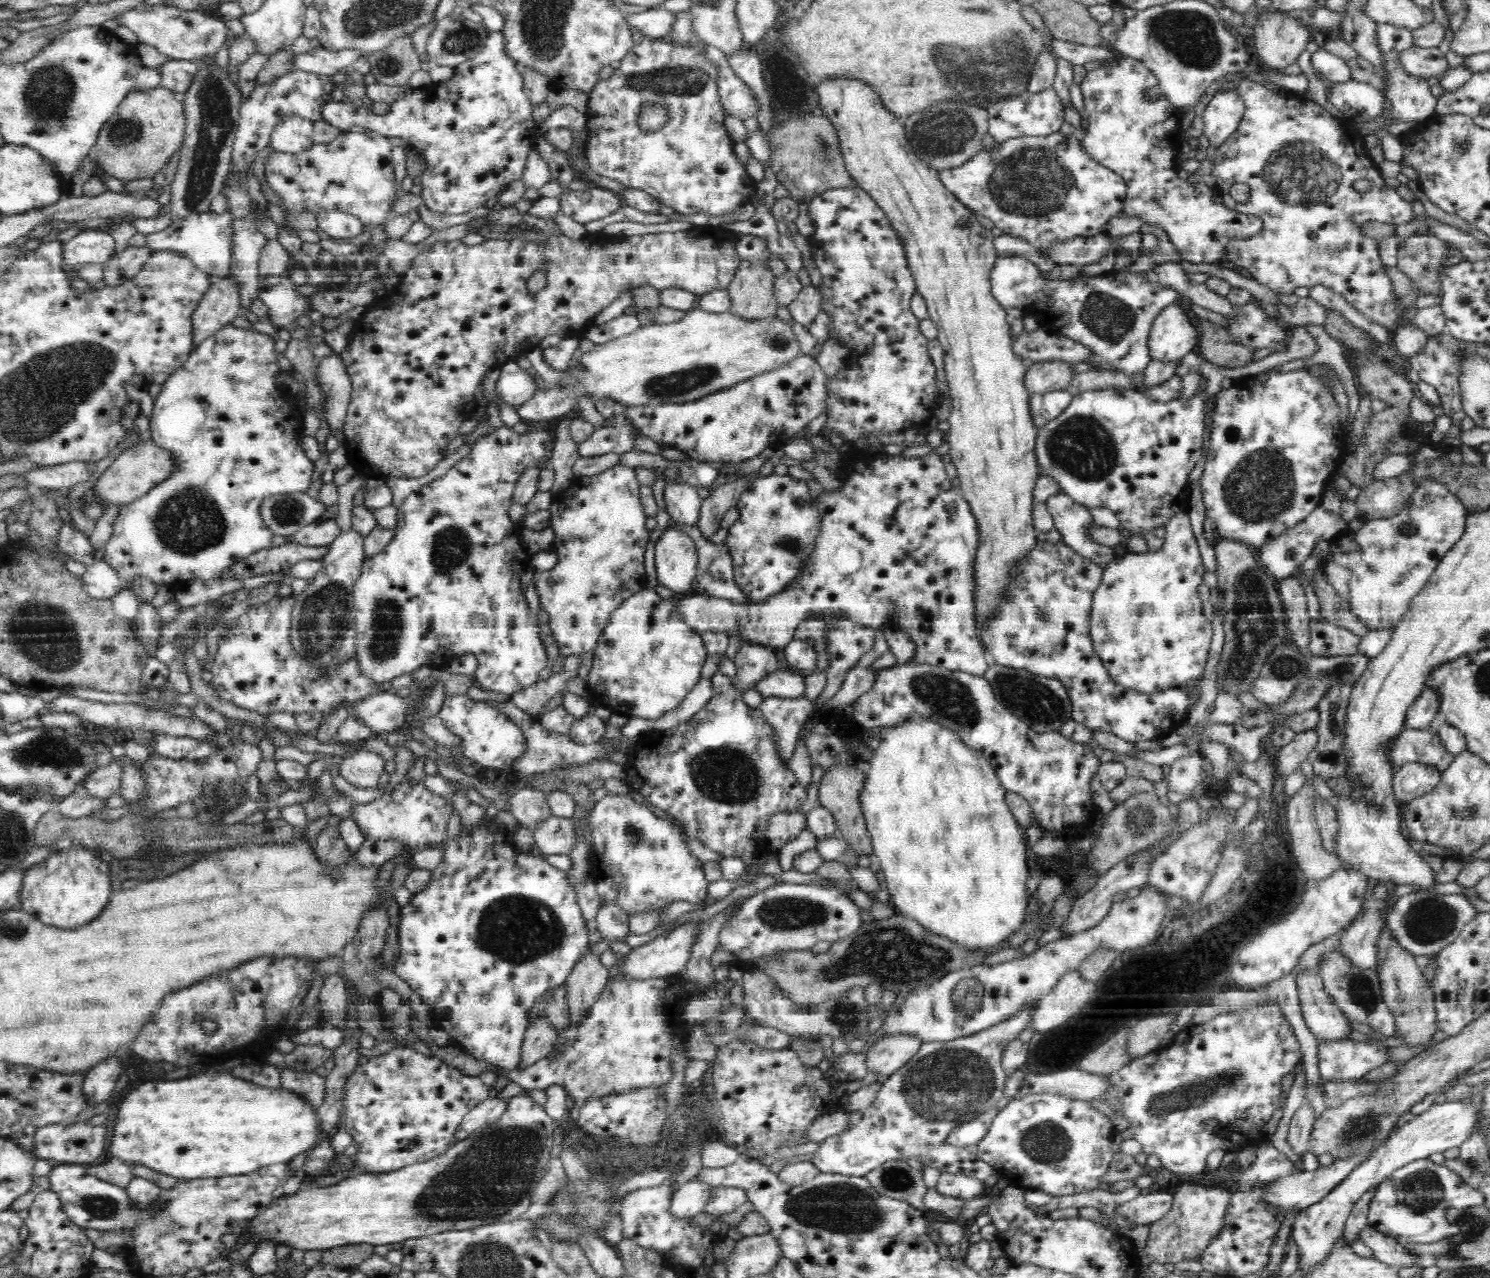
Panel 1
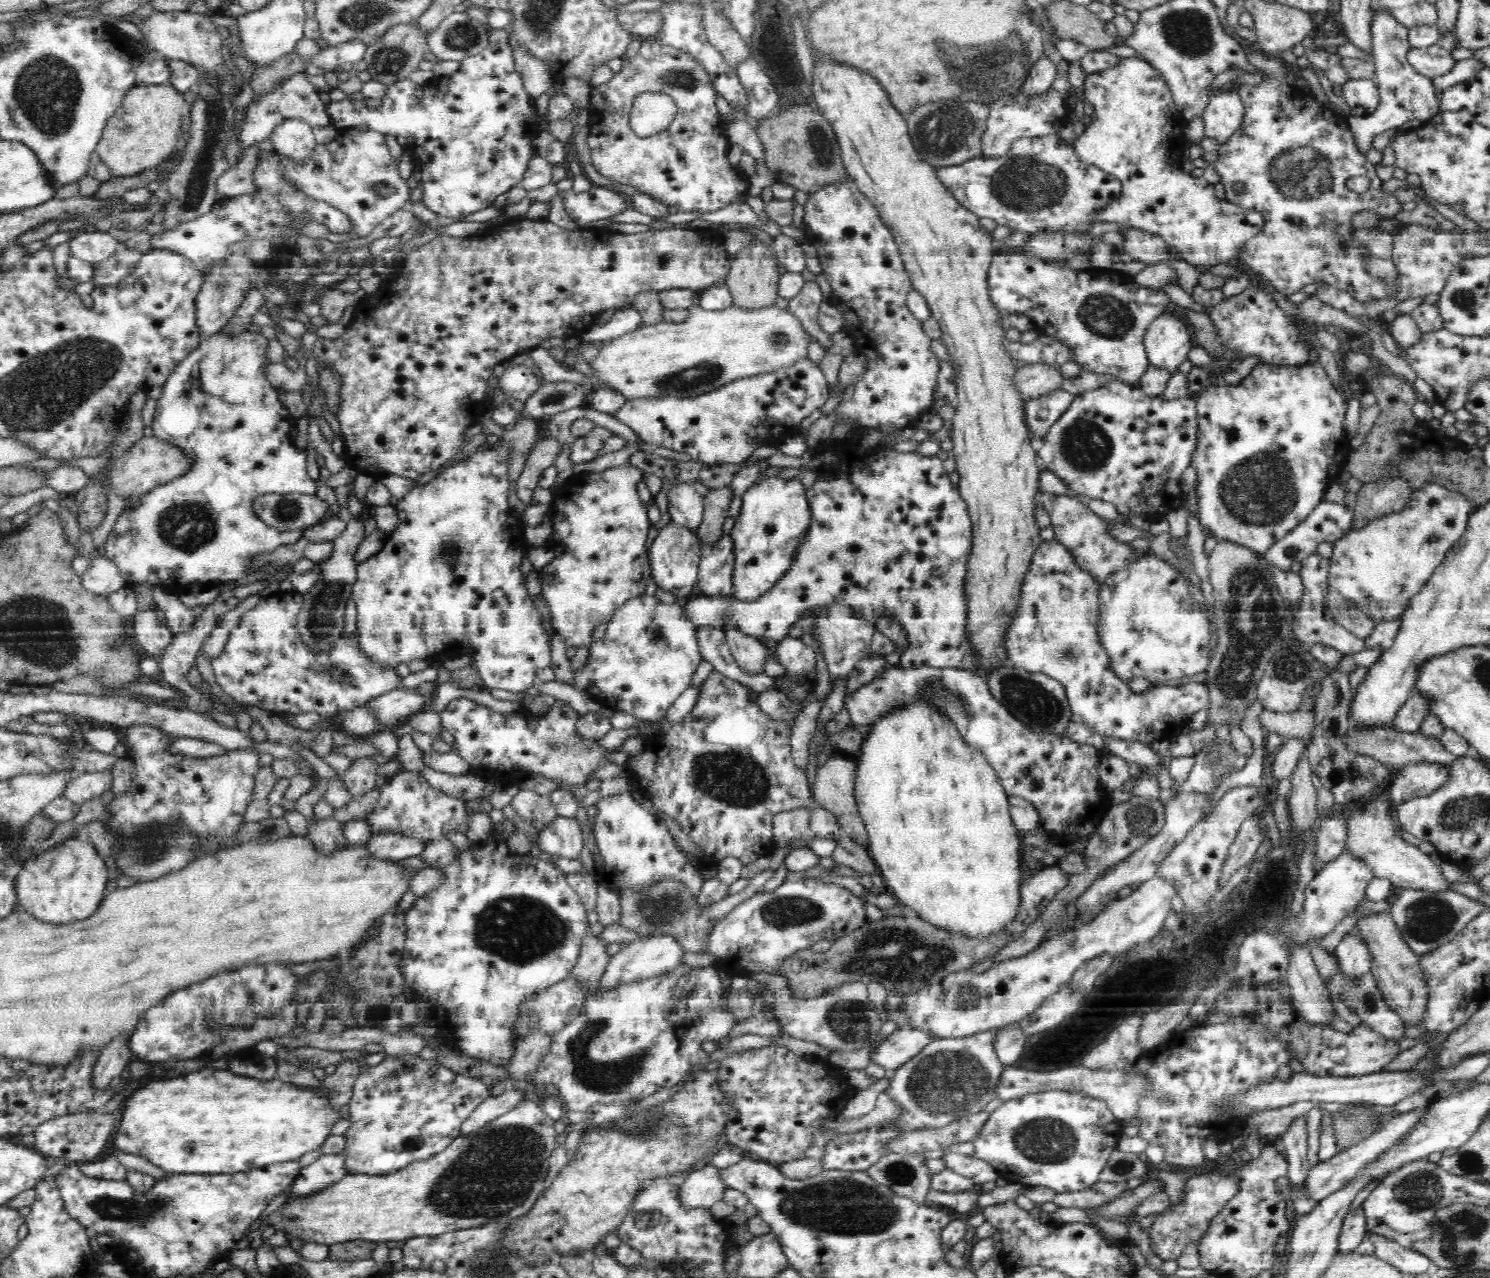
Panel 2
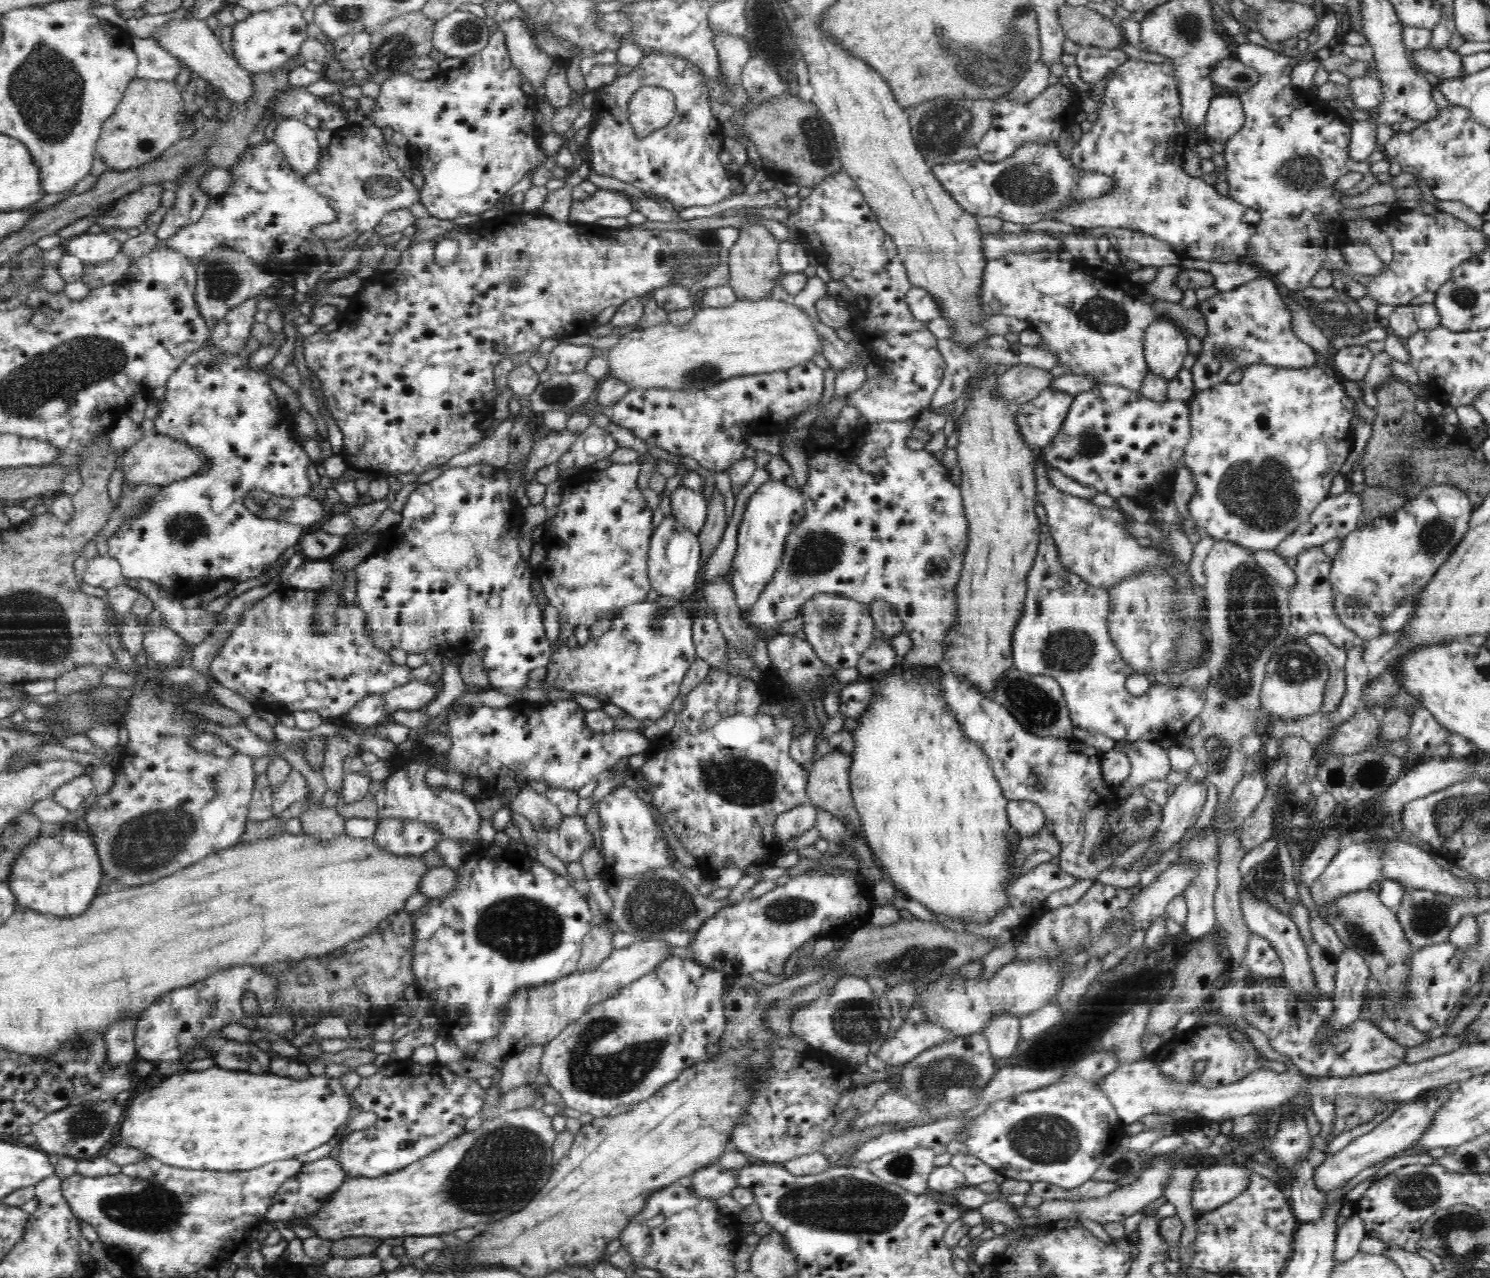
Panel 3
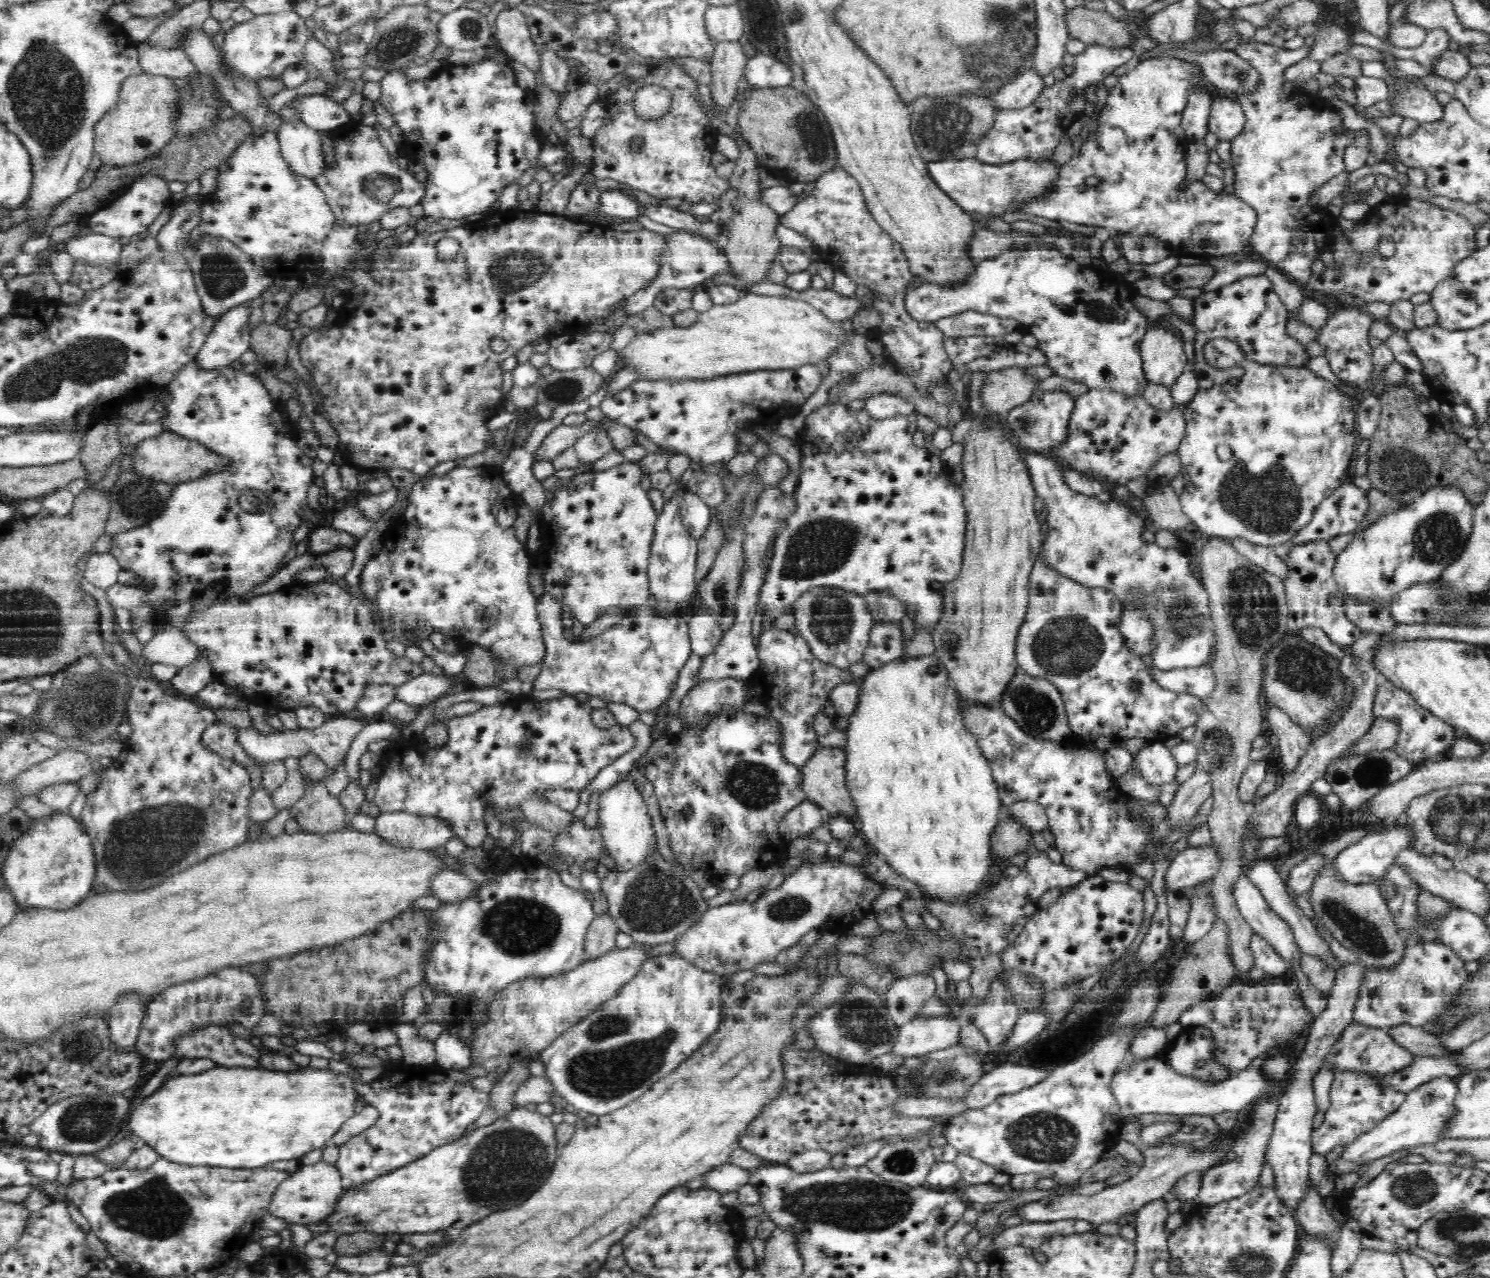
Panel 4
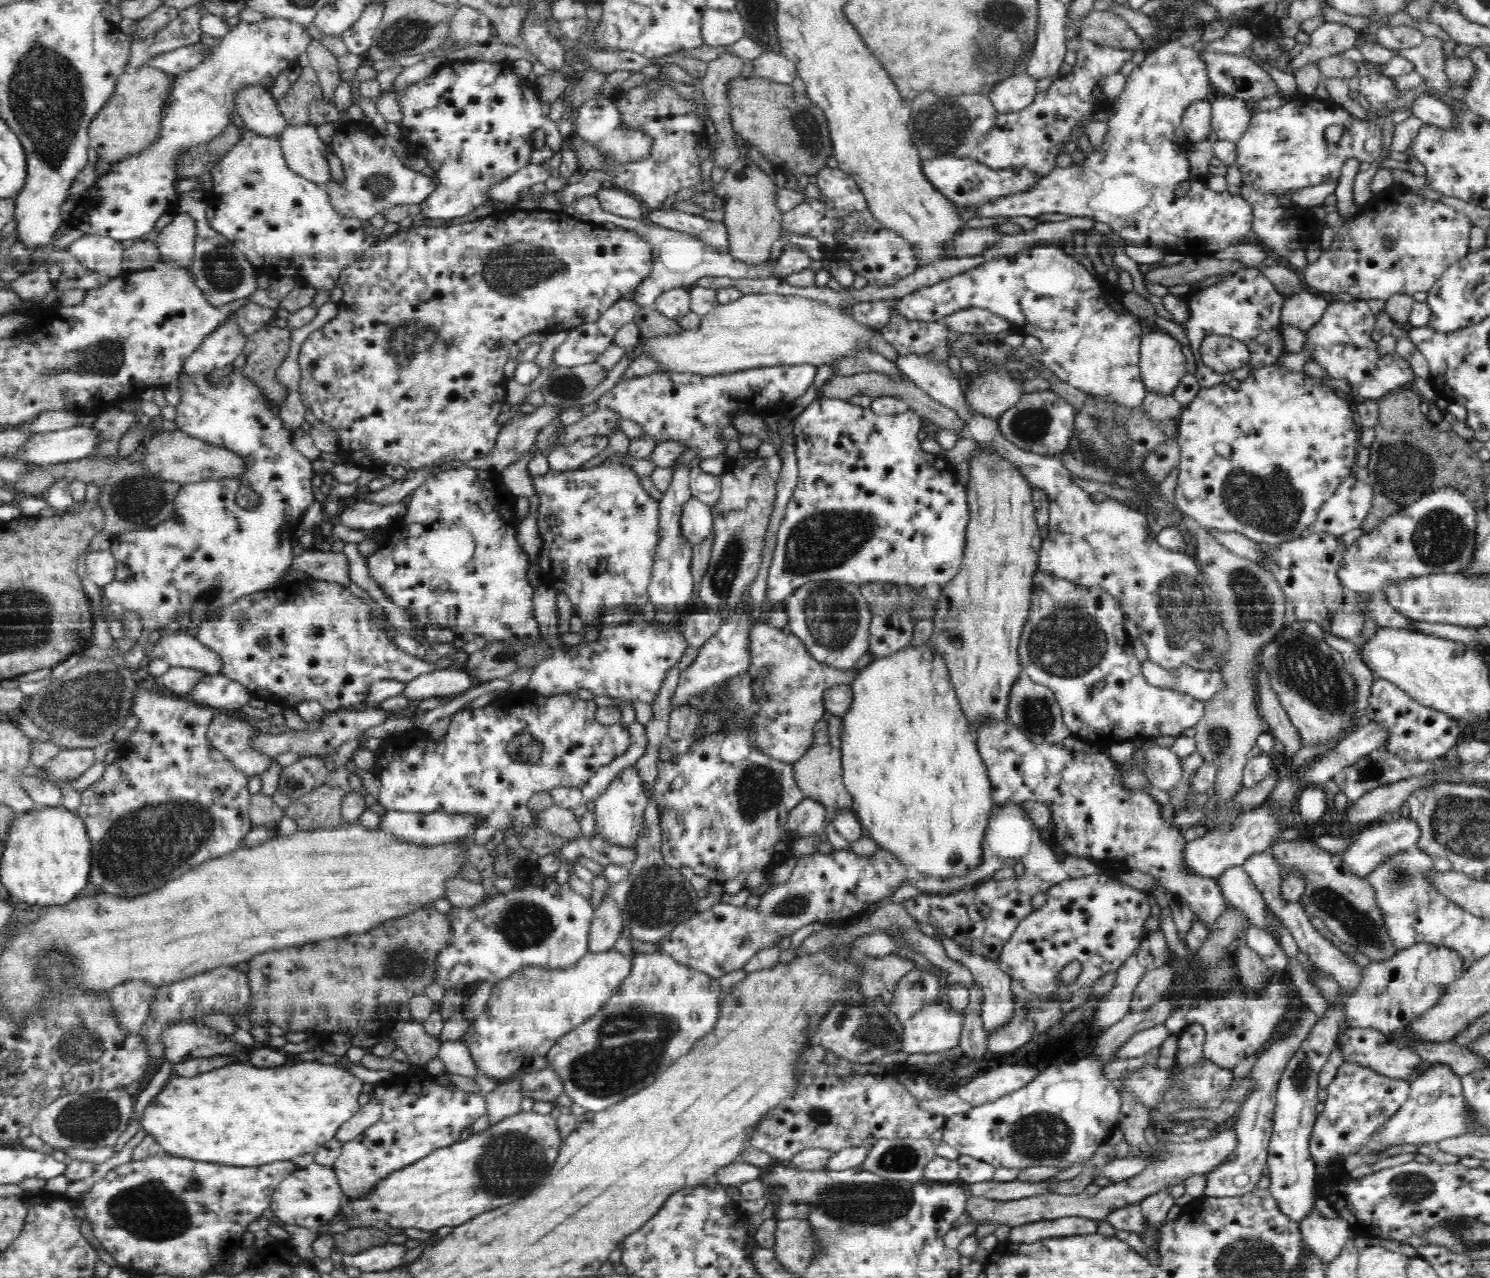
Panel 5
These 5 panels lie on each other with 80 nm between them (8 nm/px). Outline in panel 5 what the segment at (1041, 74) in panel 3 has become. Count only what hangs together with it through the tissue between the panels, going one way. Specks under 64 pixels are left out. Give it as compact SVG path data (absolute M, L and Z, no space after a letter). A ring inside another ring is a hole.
M1027 71L999 82L990 91L989 97L997 112L1010 113L1018 111L1034 102L1038 91L1038 78Z

